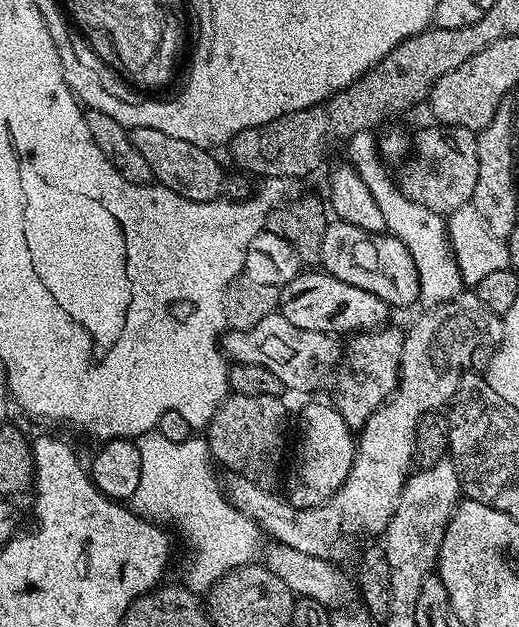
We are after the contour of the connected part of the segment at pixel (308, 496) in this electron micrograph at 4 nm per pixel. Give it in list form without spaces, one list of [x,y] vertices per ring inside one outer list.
[[[331,403],[308,404],[300,420],[300,441],[296,444],[296,457],[292,460],[292,473],[288,476],[288,503],[299,508],[313,508],[324,504],[336,493],[350,474],[355,458],[357,441],[353,429]]]

